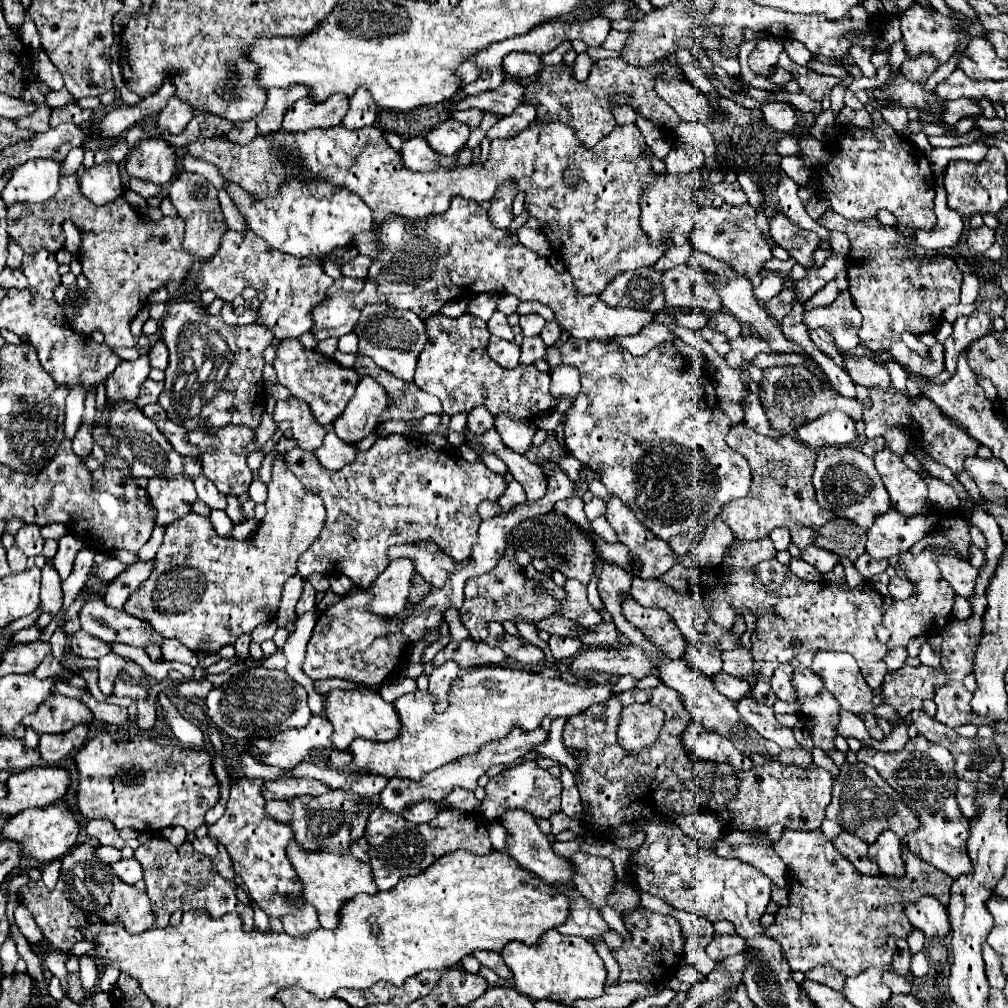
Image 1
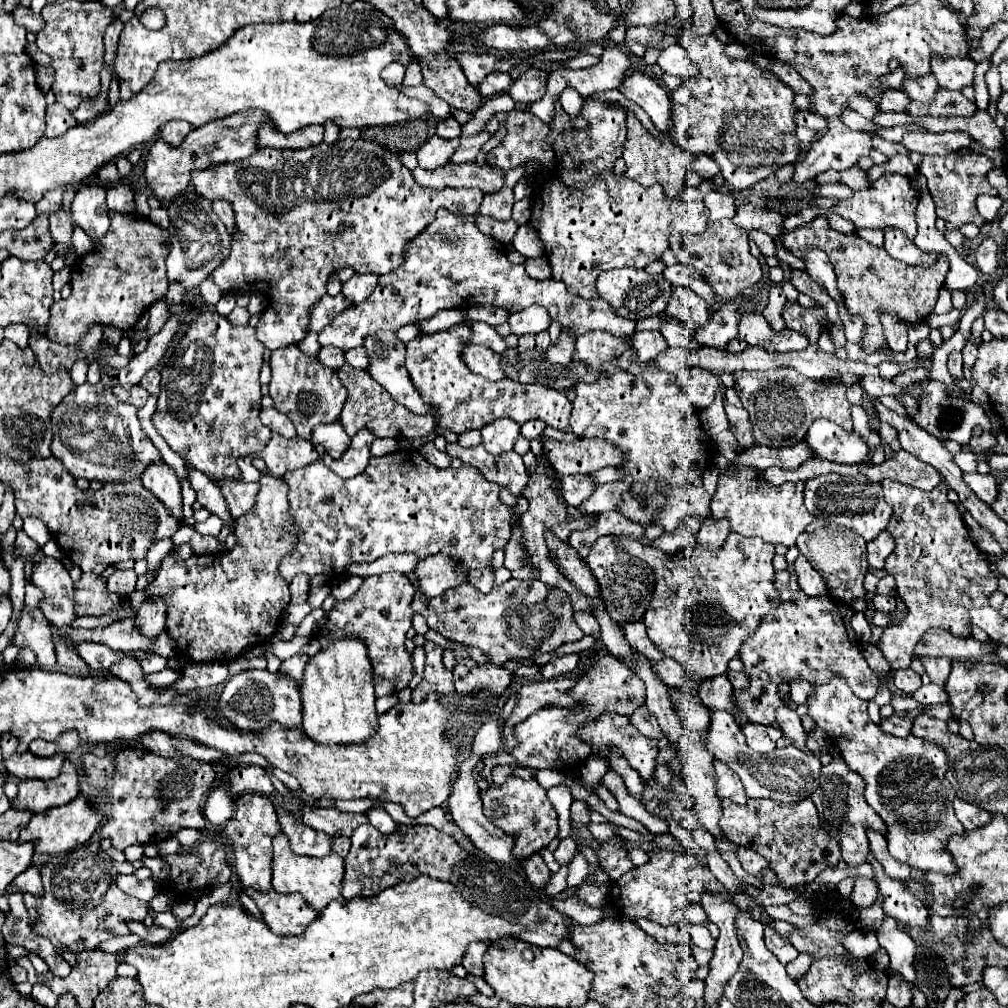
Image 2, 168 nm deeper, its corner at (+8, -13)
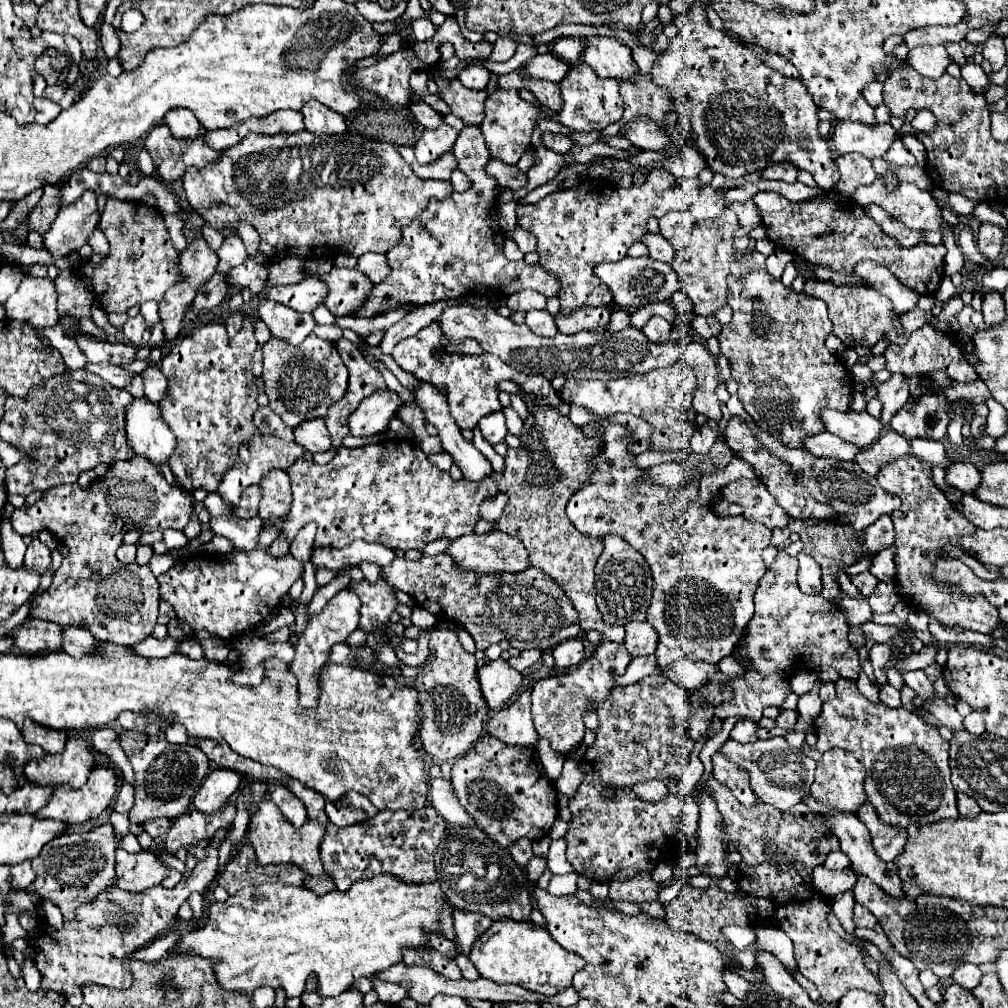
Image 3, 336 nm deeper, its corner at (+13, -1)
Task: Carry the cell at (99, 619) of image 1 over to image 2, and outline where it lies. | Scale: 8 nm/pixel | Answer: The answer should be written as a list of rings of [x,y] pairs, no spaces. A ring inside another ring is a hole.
[[[45,557],[39,565],[33,567],[31,581],[43,591],[39,607],[51,625],[65,631],[69,629],[71,619],[75,619],[75,599],[73,599],[73,581],[65,565],[57,559]]]

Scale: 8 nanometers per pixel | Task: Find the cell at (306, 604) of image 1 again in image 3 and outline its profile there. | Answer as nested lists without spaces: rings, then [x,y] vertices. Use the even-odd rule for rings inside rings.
[[[310,523],[300,529],[296,539],[290,545],[290,555],[300,563],[306,565],[310,561],[310,549],[314,547],[314,535],[316,535],[316,525]]]

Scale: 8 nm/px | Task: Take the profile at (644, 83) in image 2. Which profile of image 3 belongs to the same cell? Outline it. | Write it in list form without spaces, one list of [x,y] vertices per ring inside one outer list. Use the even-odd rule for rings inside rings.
[[[588,37],[584,43],[584,63],[588,63],[598,77],[634,81],[638,65],[634,63],[628,47],[620,45],[620,41],[612,37]]]

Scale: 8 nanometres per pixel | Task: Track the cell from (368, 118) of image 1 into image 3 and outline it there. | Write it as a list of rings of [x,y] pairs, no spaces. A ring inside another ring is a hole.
[[[308,101],[302,107],[306,131],[314,135],[336,135],[346,131],[346,119],[318,101]]]

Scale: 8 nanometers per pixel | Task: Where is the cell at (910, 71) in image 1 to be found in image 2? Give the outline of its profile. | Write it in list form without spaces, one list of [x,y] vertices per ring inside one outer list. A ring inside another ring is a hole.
[[[885,91],[881,101],[879,101],[879,109],[885,113],[901,113],[907,107],[909,97],[901,91]]]

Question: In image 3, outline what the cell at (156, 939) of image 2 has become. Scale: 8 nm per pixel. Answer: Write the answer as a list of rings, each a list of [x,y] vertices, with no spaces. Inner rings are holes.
[[[226,829],[218,831],[216,837],[208,845],[206,861],[194,867],[190,879],[180,881],[174,889],[166,889],[156,885],[142,893],[130,893],[122,889],[110,889],[98,895],[94,903],[82,905],[76,911],[76,921],[64,921],[60,931],[52,931],[52,927],[44,925],[44,935],[36,937],[36,931],[28,933],[28,941],[34,949],[34,963],[42,973],[42,989],[54,989],[56,993],[66,995],[68,1003],[74,1007],[82,1005],[82,985],[98,983],[114,989],[128,989],[132,985],[132,973],[122,967],[122,959],[126,959],[136,949],[152,943],[156,937],[164,935],[176,917],[180,905],[188,899],[190,893],[202,893],[218,869],[218,847],[224,839]]]

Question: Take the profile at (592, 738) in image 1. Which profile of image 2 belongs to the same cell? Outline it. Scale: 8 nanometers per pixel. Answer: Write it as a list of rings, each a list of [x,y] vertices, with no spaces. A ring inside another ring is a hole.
[[[607,713],[595,721],[589,721],[581,731],[579,731],[581,739],[589,741],[593,745],[593,755],[601,755],[607,759],[607,747],[609,745],[615,745],[623,751],[625,759],[631,761],[631,767],[635,771],[639,771],[641,779],[645,781],[651,781],[653,777],[653,771],[655,771],[655,757],[657,757],[657,741],[655,739],[649,739],[649,737],[643,737],[629,721],[629,717],[625,715],[615,715],[615,713]]]

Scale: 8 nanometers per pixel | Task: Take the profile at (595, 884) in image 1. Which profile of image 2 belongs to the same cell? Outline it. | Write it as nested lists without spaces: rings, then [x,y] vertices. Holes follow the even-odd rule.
[[[531,855],[531,857],[527,857],[527,861],[523,863],[523,869],[525,869],[529,881],[531,881],[535,887],[543,887],[543,885],[549,881],[549,877],[551,877],[551,871],[549,871],[547,865],[543,863],[541,855]]]

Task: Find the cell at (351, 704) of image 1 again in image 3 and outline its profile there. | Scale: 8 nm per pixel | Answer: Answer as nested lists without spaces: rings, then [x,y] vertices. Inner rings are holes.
[[[342,589],[328,601],[328,605],[318,615],[310,617],[304,633],[300,635],[300,639],[294,647],[296,657],[290,665],[290,671],[298,679],[298,695],[300,695],[298,703],[304,709],[316,709],[318,707],[318,697],[320,697],[318,673],[326,667],[326,663],[330,663],[330,649],[334,647],[334,643],[346,643],[350,633],[354,633],[358,629],[358,609],[360,609],[358,595],[354,595],[348,589]]]

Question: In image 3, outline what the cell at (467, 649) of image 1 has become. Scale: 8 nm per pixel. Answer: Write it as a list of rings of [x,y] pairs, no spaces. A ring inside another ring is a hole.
[[[504,659],[490,661],[478,667],[476,673],[482,697],[490,709],[500,709],[506,703],[510,703],[522,683],[522,675]]]

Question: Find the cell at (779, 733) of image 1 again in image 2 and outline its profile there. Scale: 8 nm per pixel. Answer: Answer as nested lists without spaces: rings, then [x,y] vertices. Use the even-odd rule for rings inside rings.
[[[741,725],[741,731],[747,737],[747,745],[753,751],[771,753],[775,749],[775,743],[767,737],[767,731],[763,725]]]

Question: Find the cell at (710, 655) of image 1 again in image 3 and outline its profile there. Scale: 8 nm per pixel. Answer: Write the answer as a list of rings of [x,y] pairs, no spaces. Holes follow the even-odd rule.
[[[656,655],[636,657],[636,659],[630,661],[626,673],[620,675],[620,677],[616,677],[616,683],[618,683],[618,685],[630,685],[630,683],[636,683],[636,681],[640,681],[640,679],[646,677],[646,675],[652,675],[656,669],[658,669]]]

